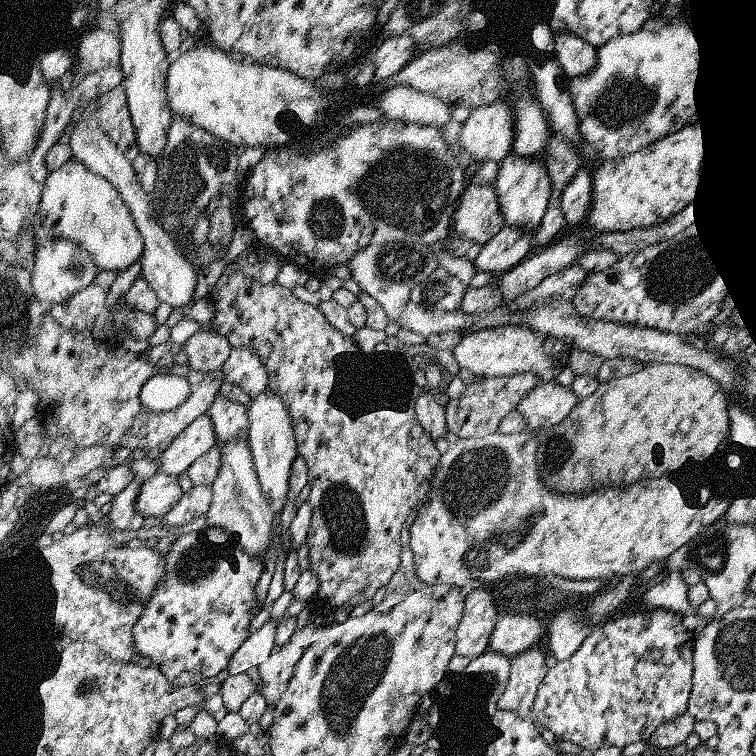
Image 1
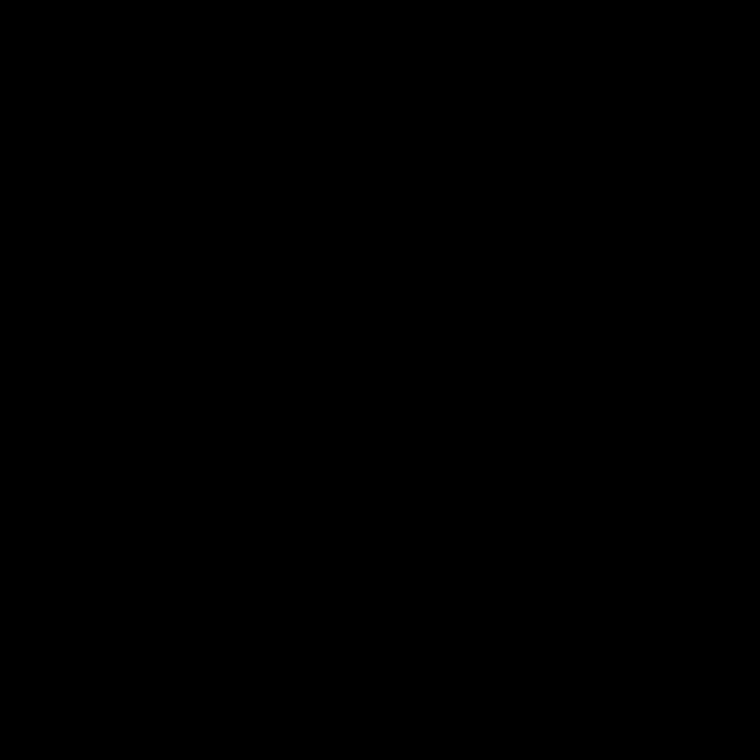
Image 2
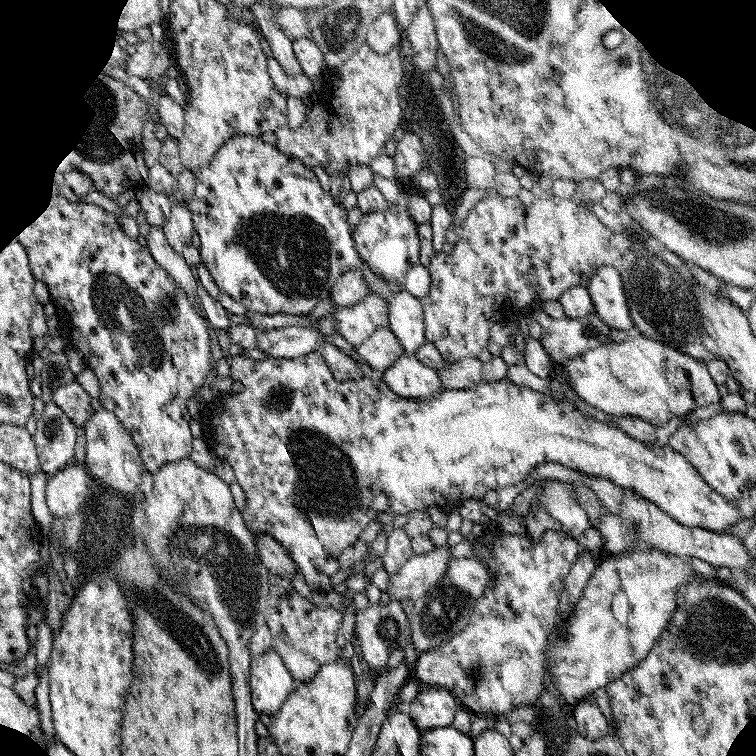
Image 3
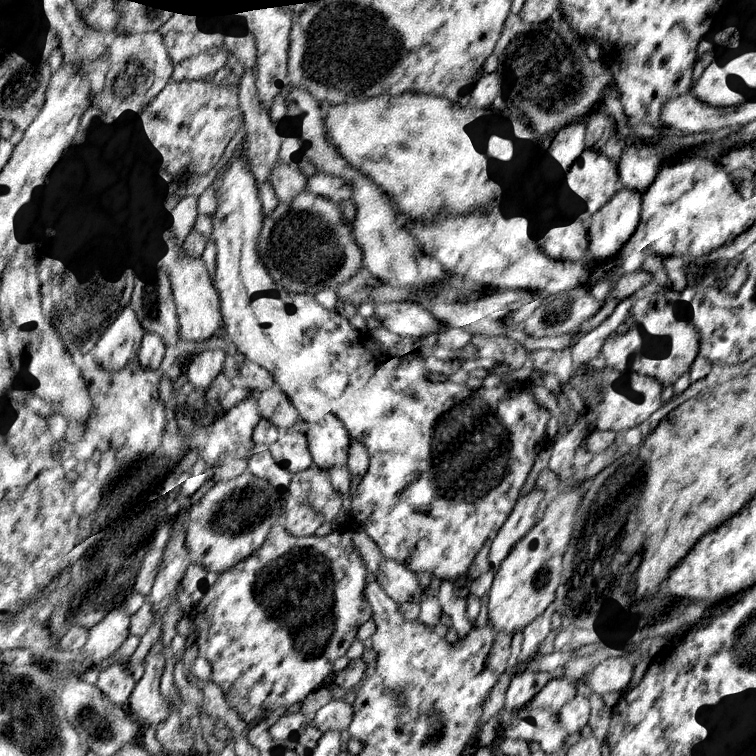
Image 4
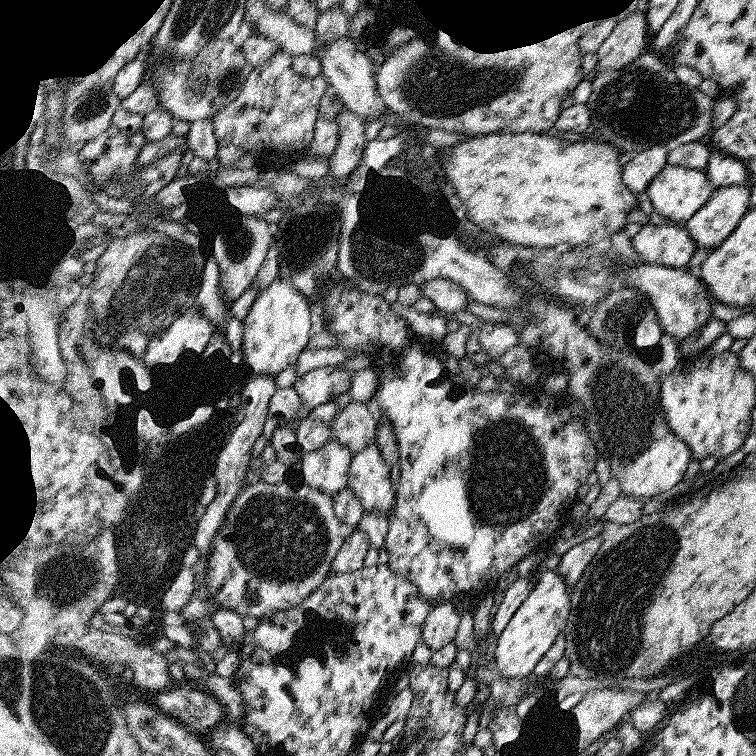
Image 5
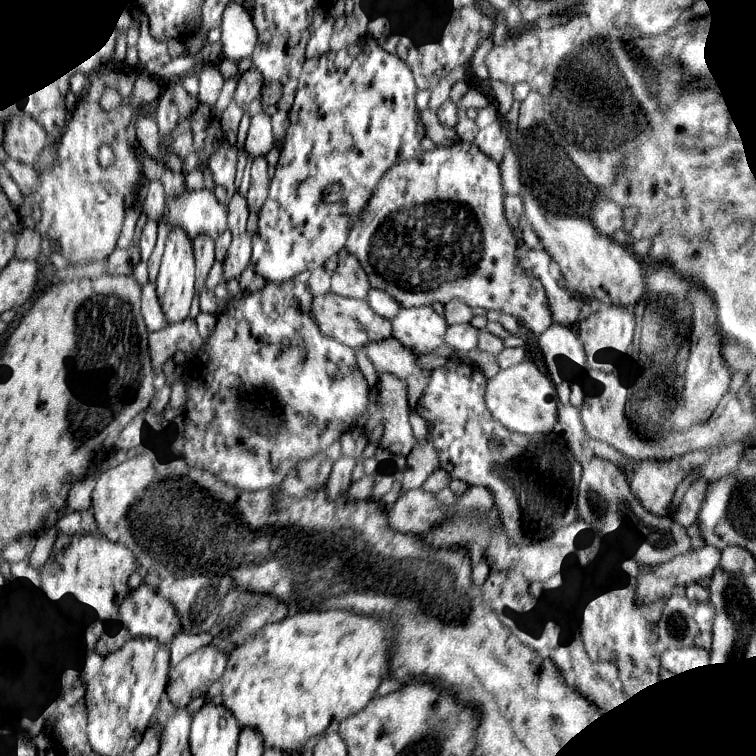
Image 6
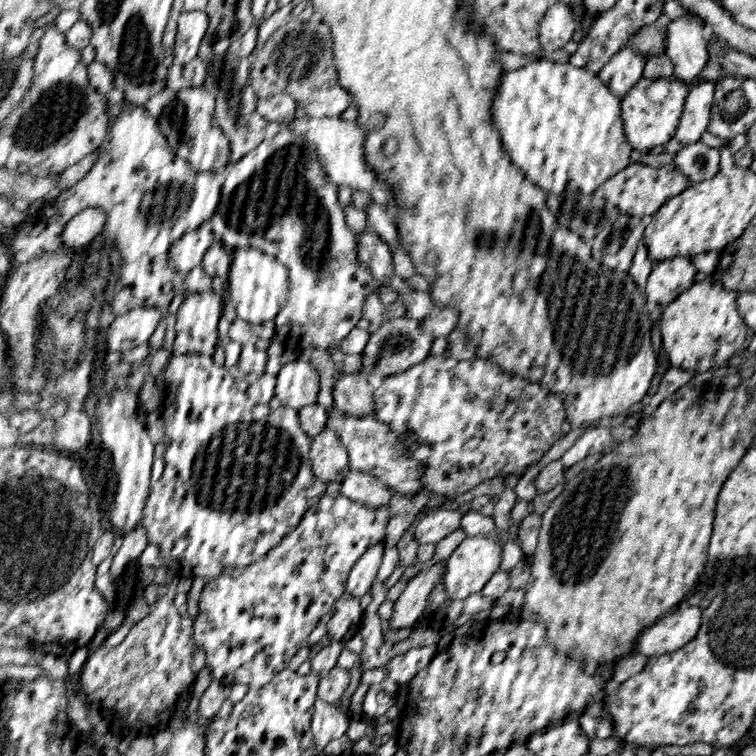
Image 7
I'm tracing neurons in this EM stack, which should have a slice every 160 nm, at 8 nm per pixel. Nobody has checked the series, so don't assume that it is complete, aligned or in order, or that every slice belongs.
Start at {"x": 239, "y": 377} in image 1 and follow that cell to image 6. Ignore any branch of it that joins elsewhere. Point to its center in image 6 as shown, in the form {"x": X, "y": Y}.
{"x": 348, "y": 322}

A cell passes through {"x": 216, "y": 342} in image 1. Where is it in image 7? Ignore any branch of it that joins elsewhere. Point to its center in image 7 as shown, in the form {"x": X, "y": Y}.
{"x": 353, "y": 396}

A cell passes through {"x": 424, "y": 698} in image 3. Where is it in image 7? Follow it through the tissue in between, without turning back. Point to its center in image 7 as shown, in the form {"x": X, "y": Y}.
{"x": 642, "y": 190}

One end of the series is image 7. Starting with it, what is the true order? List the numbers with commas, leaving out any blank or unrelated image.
7, 6, 5, 4, 3, 1

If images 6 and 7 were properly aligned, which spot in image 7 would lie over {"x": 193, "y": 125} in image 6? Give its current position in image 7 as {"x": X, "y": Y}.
{"x": 396, "y": 671}

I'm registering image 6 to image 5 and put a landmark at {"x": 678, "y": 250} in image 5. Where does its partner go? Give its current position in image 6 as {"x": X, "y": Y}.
{"x": 190, "y": 671}

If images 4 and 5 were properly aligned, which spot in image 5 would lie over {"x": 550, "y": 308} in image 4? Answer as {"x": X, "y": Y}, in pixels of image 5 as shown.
{"x": 598, "y": 322}

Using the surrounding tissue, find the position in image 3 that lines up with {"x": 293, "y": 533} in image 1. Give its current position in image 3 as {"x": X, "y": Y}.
{"x": 275, "y": 350}

